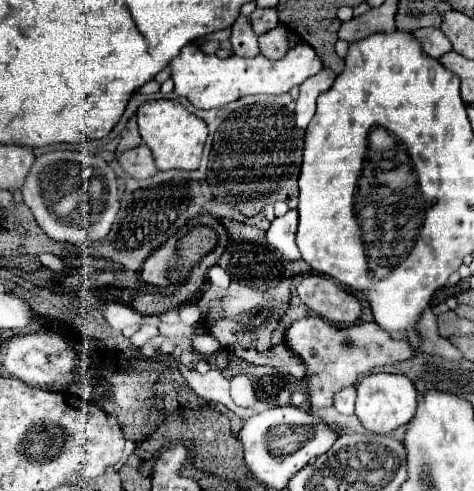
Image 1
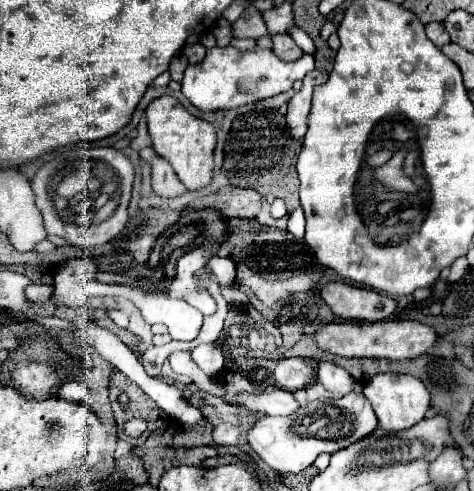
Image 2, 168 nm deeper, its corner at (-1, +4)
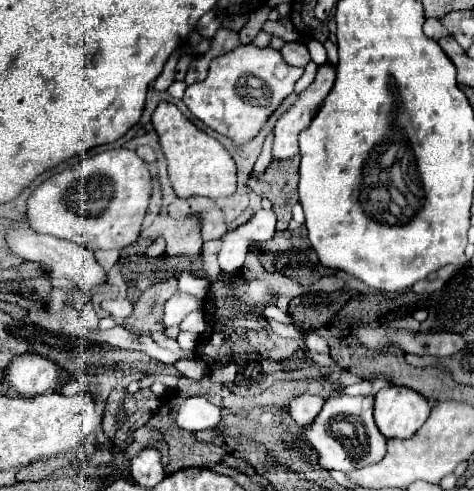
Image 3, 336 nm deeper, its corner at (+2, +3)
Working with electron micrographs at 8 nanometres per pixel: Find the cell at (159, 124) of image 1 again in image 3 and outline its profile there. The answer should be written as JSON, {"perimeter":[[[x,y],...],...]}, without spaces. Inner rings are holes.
{"perimeter":[[[160,102],[152,114],[152,126],[160,138],[160,150],[168,164],[168,178],[180,198],[230,196],[236,190],[236,166],[226,148],[200,128],[196,128],[176,104]]]}

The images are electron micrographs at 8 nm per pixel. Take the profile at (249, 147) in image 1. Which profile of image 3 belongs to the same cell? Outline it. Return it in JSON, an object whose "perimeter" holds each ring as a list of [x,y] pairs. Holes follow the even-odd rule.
{"perimeter":[[[300,156],[286,160],[272,160],[262,176],[254,172],[248,176],[246,186],[256,194],[272,200],[272,208],[278,214],[278,230],[286,230],[292,218],[290,210],[298,202],[298,164]]]}

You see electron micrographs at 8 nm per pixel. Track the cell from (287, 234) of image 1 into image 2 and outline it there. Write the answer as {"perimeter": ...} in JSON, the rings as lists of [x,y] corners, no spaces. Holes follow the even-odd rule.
{"perimeter":[[[297,207],[297,209],[291,213],[287,231],[289,231],[291,235],[299,237],[299,239],[303,237],[303,231],[305,231],[305,217],[303,217],[303,209],[301,209],[301,207]]]}

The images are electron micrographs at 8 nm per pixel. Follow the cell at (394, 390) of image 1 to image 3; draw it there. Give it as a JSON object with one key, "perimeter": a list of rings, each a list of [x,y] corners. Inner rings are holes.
{"perimeter":[[[388,386],[376,394],[374,420],[386,438],[410,438],[428,416],[426,398],[408,386]]]}

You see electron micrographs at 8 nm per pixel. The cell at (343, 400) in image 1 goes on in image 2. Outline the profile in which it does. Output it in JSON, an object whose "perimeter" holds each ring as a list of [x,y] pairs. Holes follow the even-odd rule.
{"perimeter":[[[321,361],[317,375],[319,375],[319,381],[333,393],[345,395],[351,391],[351,375],[343,367],[339,367],[337,363]]]}

